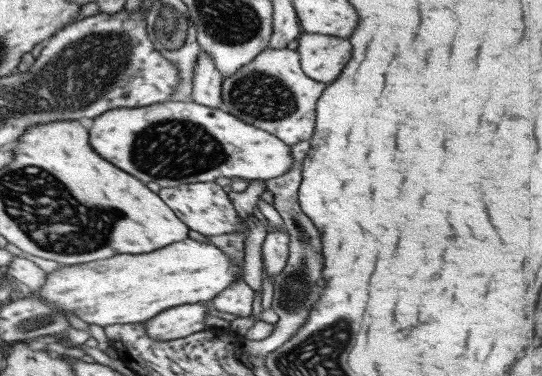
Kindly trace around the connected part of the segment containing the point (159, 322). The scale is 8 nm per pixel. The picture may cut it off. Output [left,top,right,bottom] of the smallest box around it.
[144,304,211,340]

